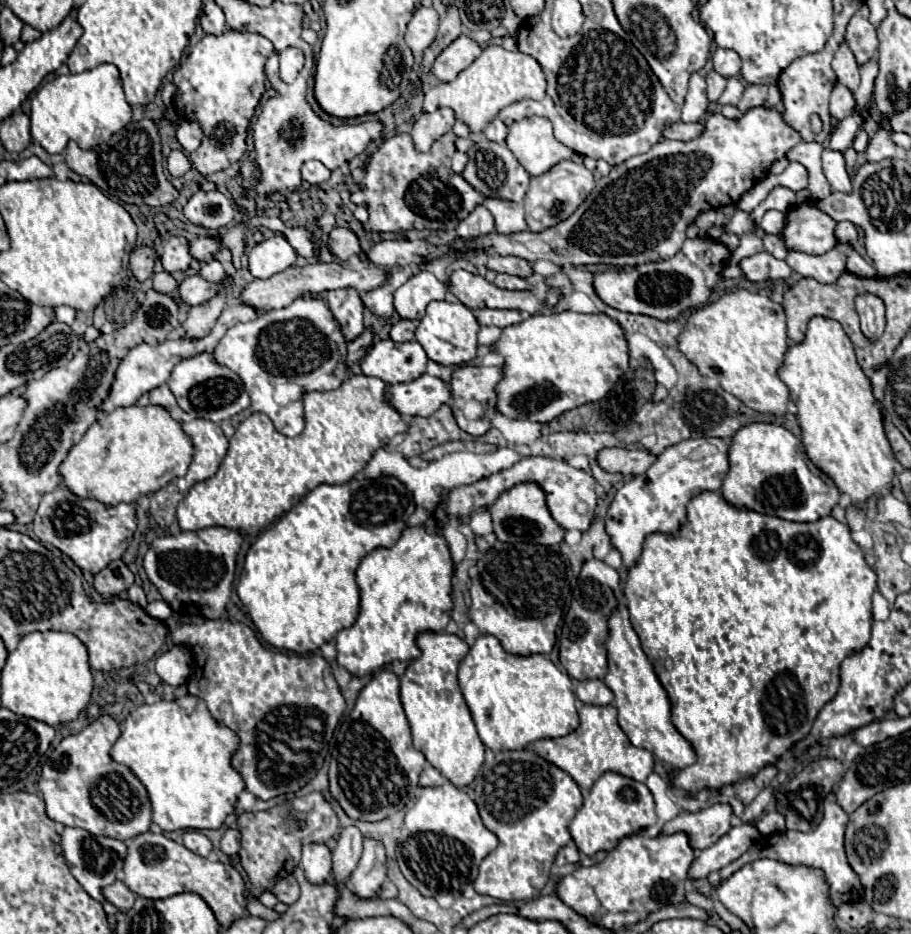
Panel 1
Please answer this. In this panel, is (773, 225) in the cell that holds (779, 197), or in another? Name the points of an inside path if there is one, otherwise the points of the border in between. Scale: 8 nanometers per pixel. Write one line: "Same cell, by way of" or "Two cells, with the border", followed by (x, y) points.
Two cells, with the border (759, 226), (761, 224), (761, 219), (765, 216), (765, 213), (767, 211), (777, 210), (787, 213)

